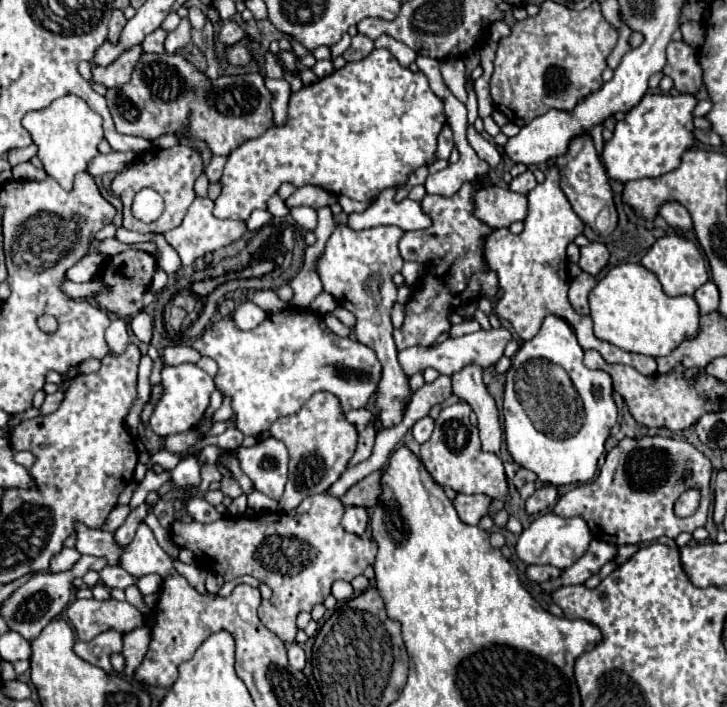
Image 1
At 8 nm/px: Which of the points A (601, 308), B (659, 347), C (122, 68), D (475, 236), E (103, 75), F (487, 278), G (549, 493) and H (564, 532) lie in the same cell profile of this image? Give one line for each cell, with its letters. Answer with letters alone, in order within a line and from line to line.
A B
C E
D F
G
H

